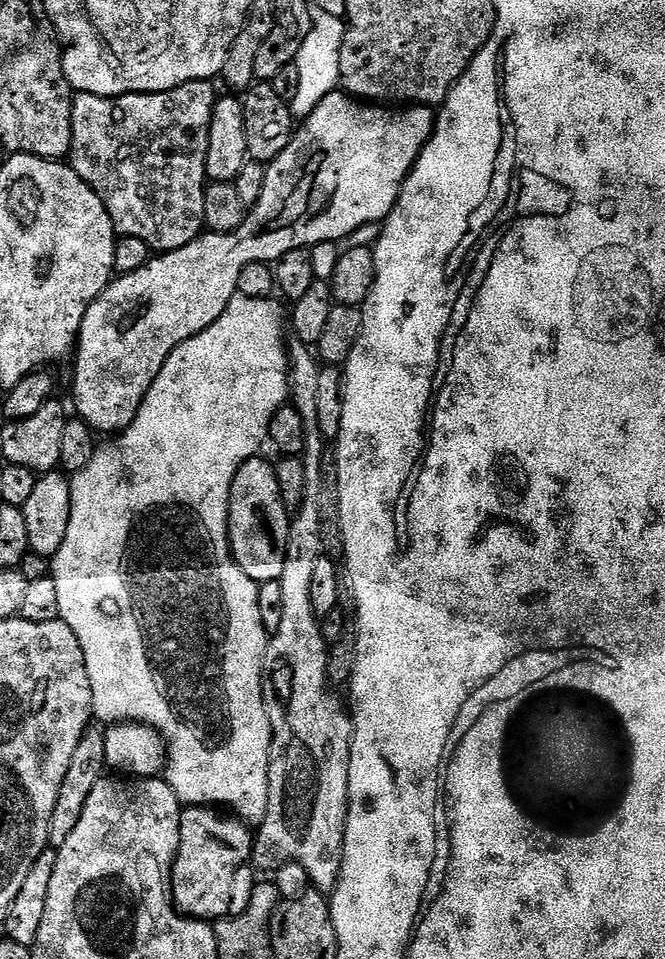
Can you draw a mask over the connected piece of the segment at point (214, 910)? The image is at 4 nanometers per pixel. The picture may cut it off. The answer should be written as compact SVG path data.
M188 806L180 814L180 845L176 851L176 860L172 863L172 903L176 906L176 911L182 916L187 916L194 920L205 922L215 922L217 920L227 920L230 916L242 914L250 906L250 894L254 883L254 869L252 867L252 841L254 832L243 820L232 814L225 814L212 806Z

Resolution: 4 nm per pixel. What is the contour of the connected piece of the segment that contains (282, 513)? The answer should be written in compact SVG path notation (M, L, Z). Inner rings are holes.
M260 454L253 456L241 466L238 474L234 474L228 503L228 541L232 557L259 585L279 580L286 566L290 523L290 509L282 502L282 490L278 490L276 465L262 457Z

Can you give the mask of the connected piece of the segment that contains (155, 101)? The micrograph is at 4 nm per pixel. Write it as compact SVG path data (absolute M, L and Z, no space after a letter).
M195 80L186 82L169 92L131 92L129 96L95 96L89 92L76 92L72 98L72 151L70 166L82 178L82 182L89 184L102 198L106 210L110 214L112 224L120 236L142 238L148 247L157 253L173 252L201 235L205 227L204 222L204 189L206 187L206 150L208 149L208 135L212 111L218 99L218 92L212 89L212 80Z

